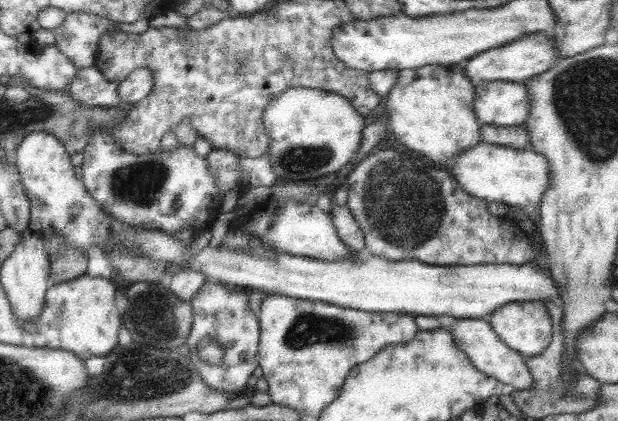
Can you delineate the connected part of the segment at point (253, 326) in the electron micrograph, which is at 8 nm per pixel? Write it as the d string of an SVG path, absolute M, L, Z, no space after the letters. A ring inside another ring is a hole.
M206 278L204 286L189 301L193 309L193 322L184 343L189 350L189 360L208 388L227 393L231 395L230 398L249 390L248 379L259 365L259 321L248 306L248 296L239 289L224 286L214 278ZM204 338L214 338L221 343L223 360L220 366L206 363L197 354L197 347Z

